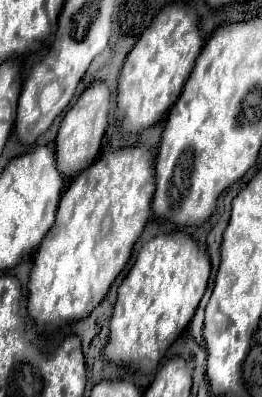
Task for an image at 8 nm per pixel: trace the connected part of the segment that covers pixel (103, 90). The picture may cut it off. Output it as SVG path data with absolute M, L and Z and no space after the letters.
M93 82L83 90L83 94L75 102L75 106L65 114L65 118L59 126L59 132L57 132L57 140L55 140L57 168L63 176L77 176L77 172L85 170L97 158L101 140L103 140L103 134L105 134L107 122L109 122L109 106L111 106L111 92L109 92L107 84Z

